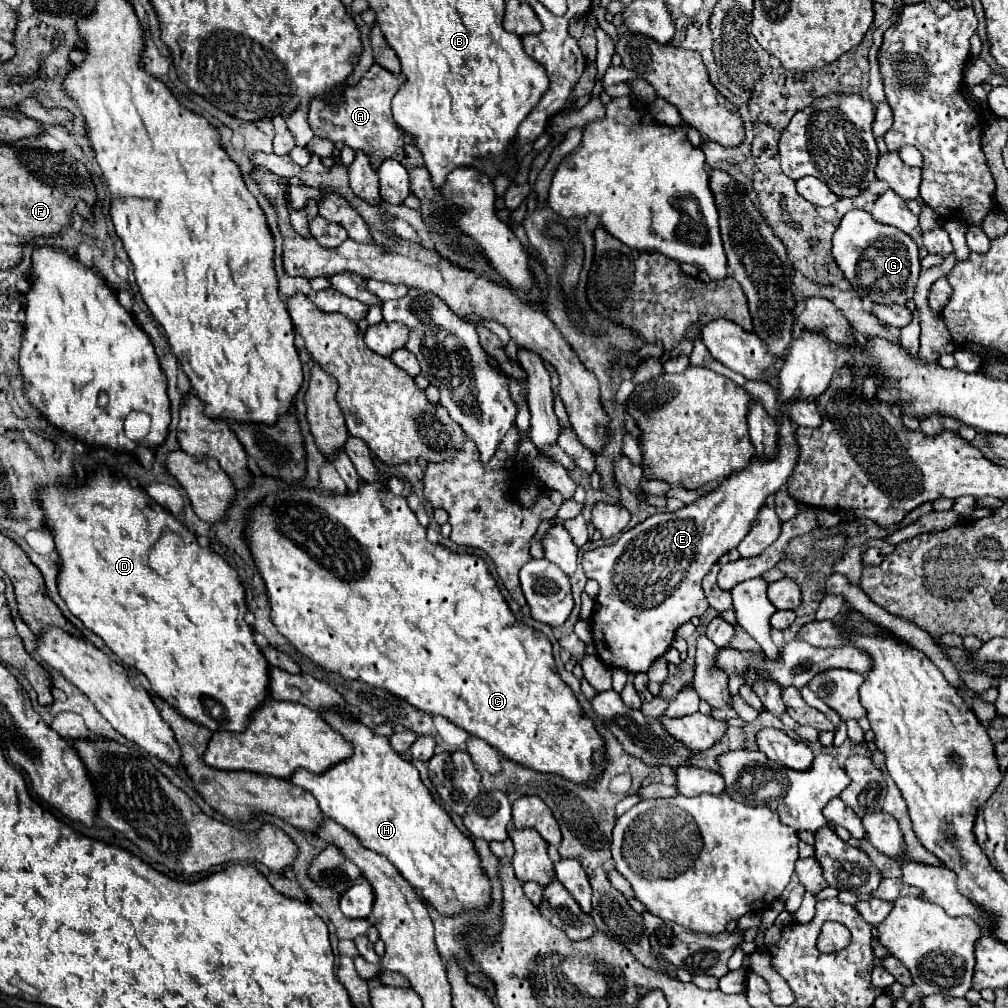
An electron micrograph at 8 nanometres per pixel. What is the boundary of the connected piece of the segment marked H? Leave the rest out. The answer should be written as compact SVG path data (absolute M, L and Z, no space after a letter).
M319 710L319 716L351 742L353 754L323 774L295 770L289 782L311 792L321 812L351 830L365 848L391 860L417 894L441 914L451 916L461 910L487 906L491 886L481 870L475 846L453 824L449 814L435 804L431 792L419 778L419 770L391 748L387 736L375 734L361 720L351 722L351 718L335 714L335 710Z

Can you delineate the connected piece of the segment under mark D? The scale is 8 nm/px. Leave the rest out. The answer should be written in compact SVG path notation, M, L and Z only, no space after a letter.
M95 472L93 476L87 476L83 484L51 484L41 488L39 494L39 506L43 510L45 528L51 532L55 540L55 552L59 554L59 576L57 576L57 588L59 594L65 598L67 608L73 616L77 616L83 626L97 636L103 638L103 642L115 652L123 664L137 668L147 676L151 682L153 694L163 698L167 704L171 704L175 710L179 710L185 718L207 726L209 730L233 730L243 732L249 720L249 714L267 698L267 660L261 654L259 646L253 642L253 632L249 624L243 620L247 606L245 606L245 590L239 582L237 572L215 552L211 552L207 546L201 546L197 536L189 532L183 522L179 522L171 512L167 512L161 504L157 504L153 498L147 496L143 488L133 488L125 478L117 478L111 472Z

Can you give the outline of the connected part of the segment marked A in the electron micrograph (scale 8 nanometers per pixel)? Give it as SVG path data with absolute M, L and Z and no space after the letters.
M373 64L367 74L355 84L355 86L343 86L343 90L327 102L325 98L313 98L309 106L309 124L315 136L325 140L343 140L345 146L353 150L363 150L371 166L377 170L385 160L403 160L405 158L405 146L411 146L411 136L397 126L393 114L391 114L391 98L395 92L399 92L399 86L403 84L403 74L395 76L381 66Z

